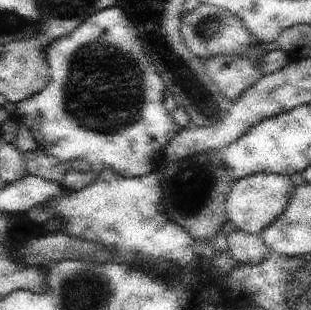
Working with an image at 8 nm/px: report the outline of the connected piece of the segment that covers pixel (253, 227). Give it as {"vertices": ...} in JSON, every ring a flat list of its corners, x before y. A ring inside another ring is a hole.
{"vertices":[[255,173,234,181,226,199,226,215,233,222,236,230,260,236,265,229,274,223,290,203,295,186,290,177,273,173]]}

